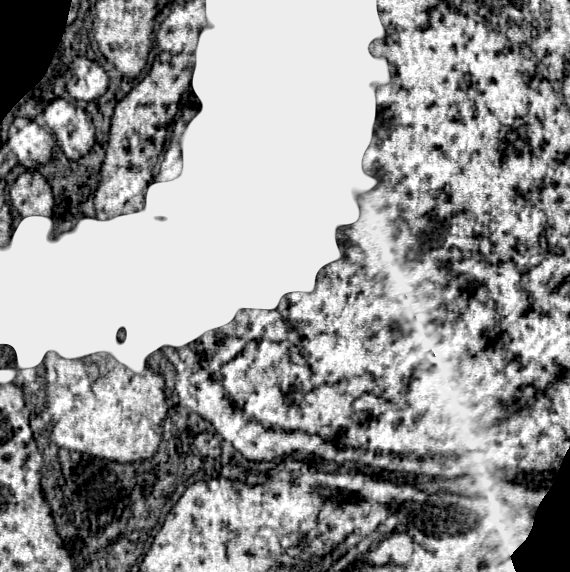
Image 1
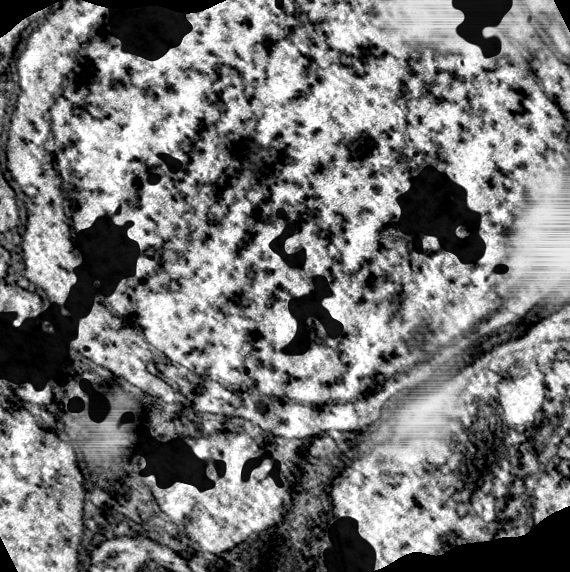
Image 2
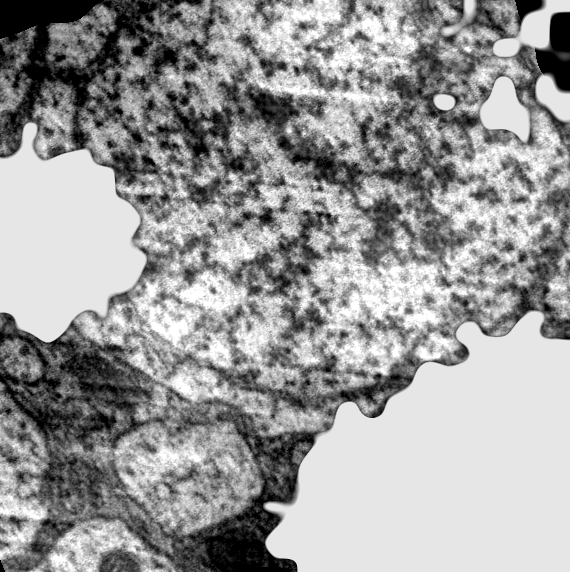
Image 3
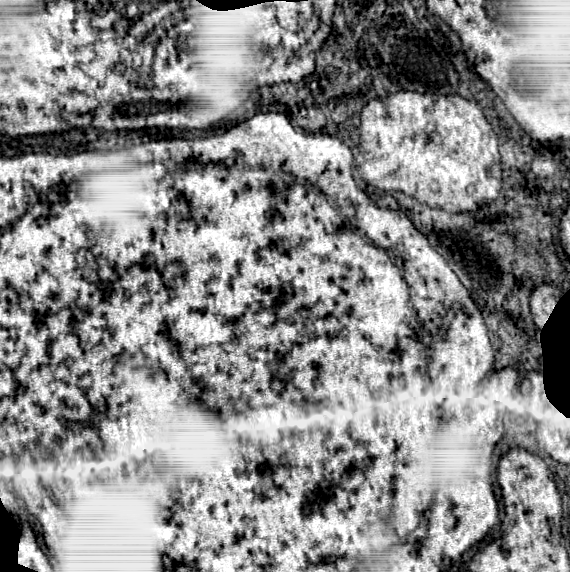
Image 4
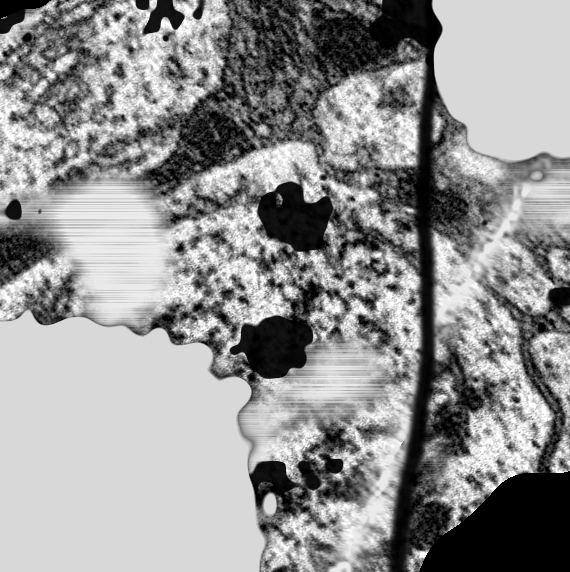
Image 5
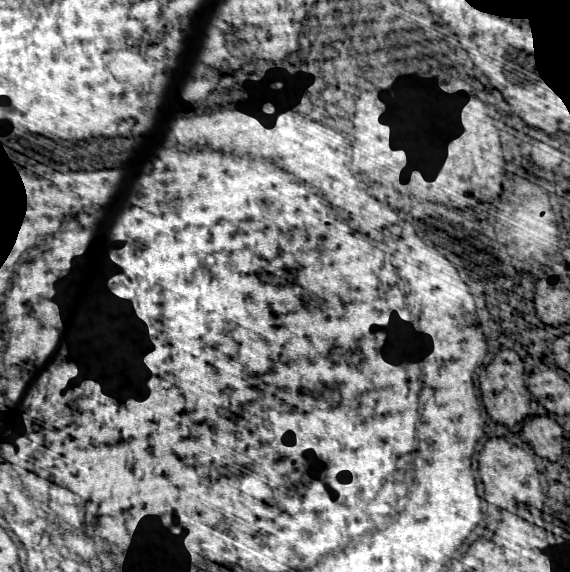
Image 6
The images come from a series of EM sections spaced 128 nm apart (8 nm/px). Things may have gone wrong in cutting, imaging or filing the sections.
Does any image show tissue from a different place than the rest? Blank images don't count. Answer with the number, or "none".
none

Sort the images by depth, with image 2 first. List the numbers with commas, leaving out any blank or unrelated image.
2, 1, 3, 4, 6, 5

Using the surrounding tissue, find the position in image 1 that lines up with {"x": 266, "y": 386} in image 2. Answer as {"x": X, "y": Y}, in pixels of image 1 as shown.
{"x": 209, "y": 359}

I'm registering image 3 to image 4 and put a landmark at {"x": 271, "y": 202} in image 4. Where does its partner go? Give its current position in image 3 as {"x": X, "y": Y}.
{"x": 319, "y": 364}

